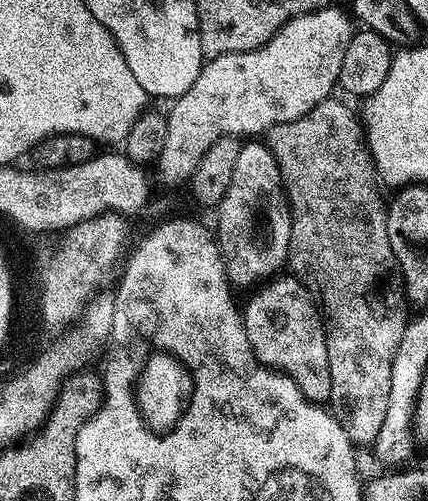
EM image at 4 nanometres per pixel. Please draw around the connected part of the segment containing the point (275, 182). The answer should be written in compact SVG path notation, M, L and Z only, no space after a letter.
M249 139L242 144L239 155L235 155L235 163L231 171L231 177L227 183L225 194L222 195L220 201L216 202L215 209L217 209L217 229L215 228L215 240L217 243L217 250L221 253L221 268L223 270L224 279L230 286L235 285L253 285L258 283L265 283L270 280L278 272L277 268L284 266L287 261L289 253L289 218L287 216L286 206L283 204L283 190L279 184L279 178L274 167L274 159L270 155L270 151L266 146L257 139Z

